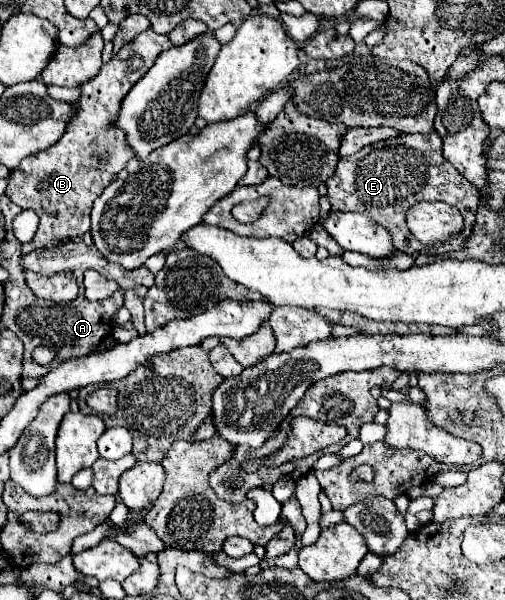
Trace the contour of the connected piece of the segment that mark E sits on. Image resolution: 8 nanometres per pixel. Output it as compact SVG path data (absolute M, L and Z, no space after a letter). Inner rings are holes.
M437 132L429 134L401 134L397 138L381 140L361 148L351 156L343 156L337 164L335 174L325 182L327 198L331 202L331 212L361 212L367 214L377 224L389 228L393 232L395 246L407 254L445 254L461 250L475 224L475 212L479 208L479 190L467 182L455 166L447 164L441 158L441 138ZM421 200L443 200L447 204L455 204L463 218L465 228L457 238L445 244L432 247L419 244L415 236L411 236L405 214L407 210Z

